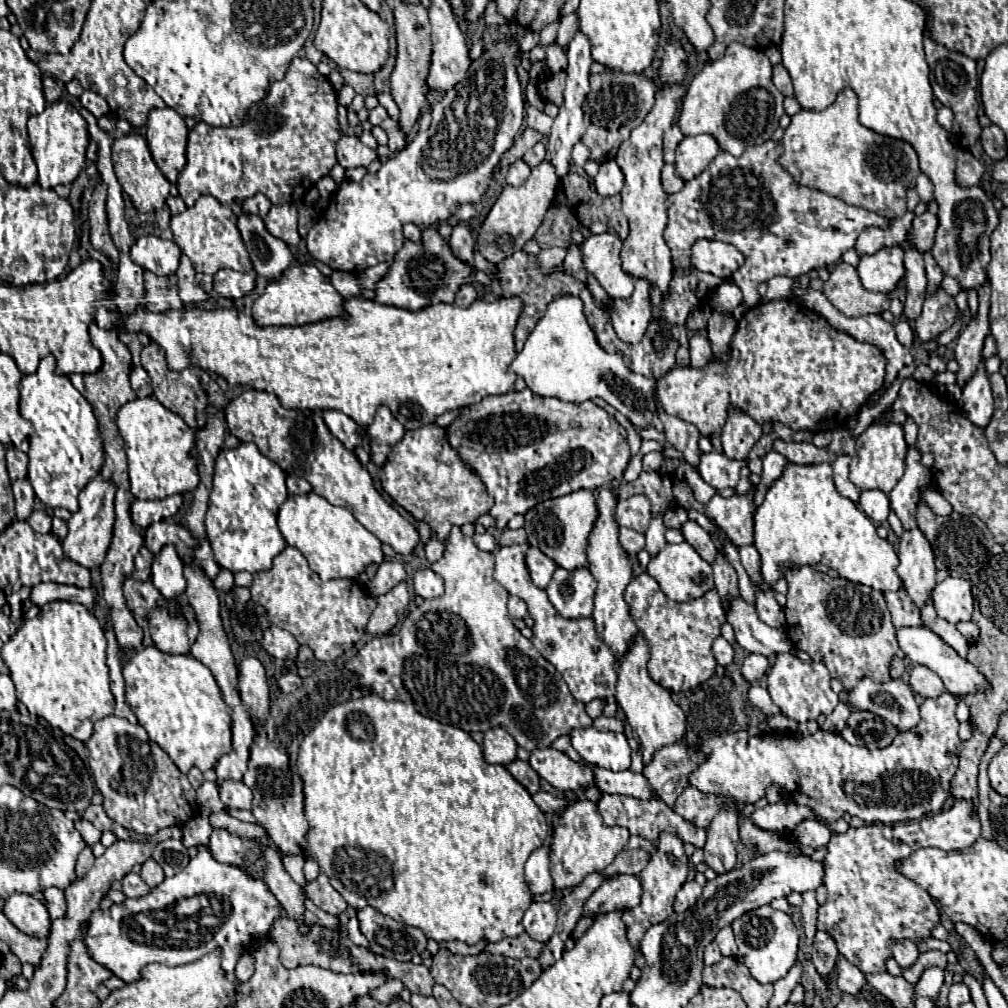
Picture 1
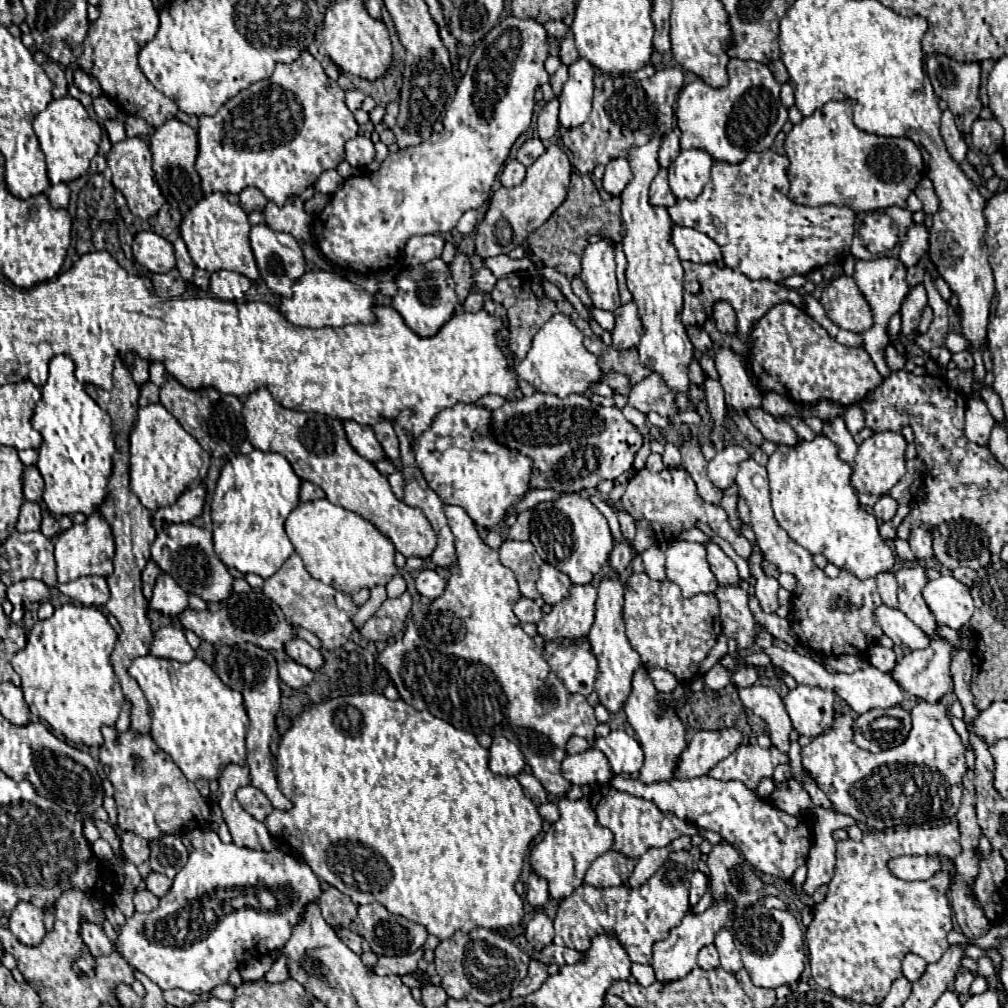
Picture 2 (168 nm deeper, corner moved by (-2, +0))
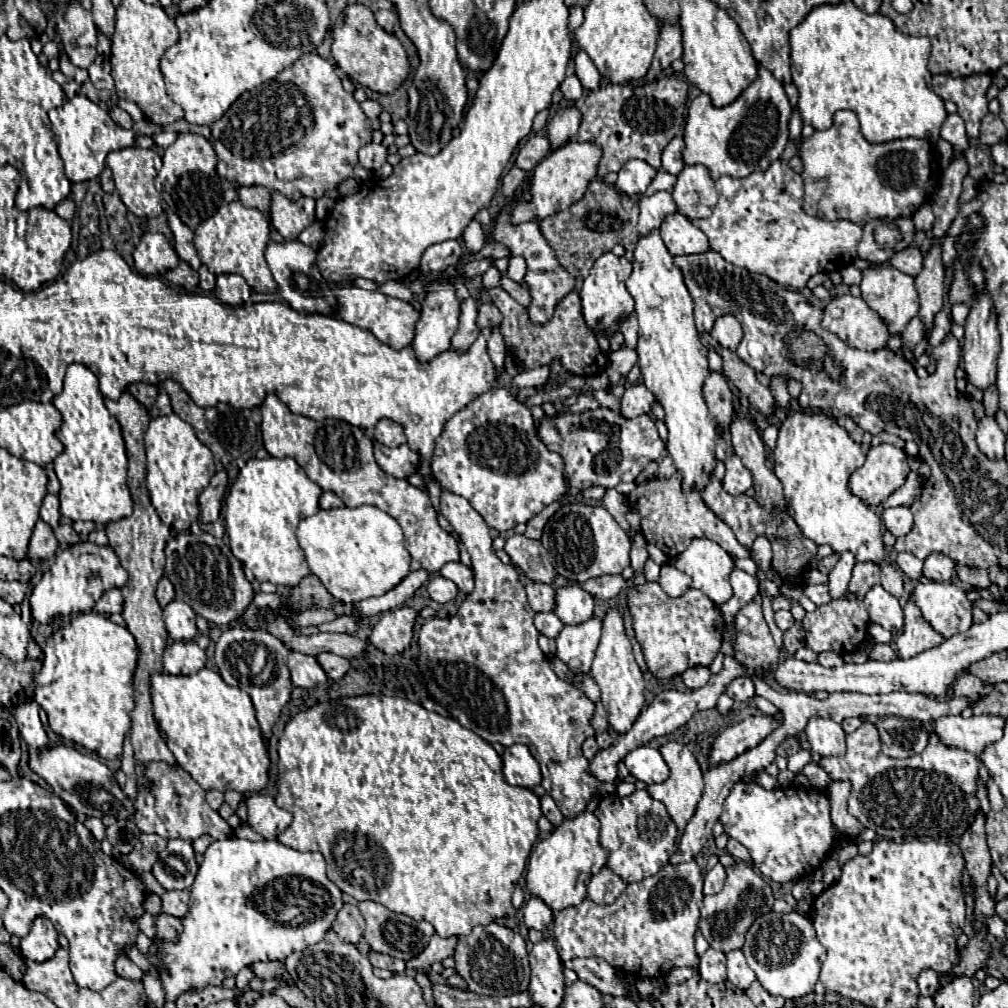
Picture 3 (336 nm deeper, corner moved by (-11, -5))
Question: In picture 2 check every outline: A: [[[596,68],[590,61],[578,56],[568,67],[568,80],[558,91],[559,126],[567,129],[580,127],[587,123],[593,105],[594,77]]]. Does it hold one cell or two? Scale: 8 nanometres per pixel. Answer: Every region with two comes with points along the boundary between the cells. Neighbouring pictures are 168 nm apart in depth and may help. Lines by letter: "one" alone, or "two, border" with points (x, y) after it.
A: one

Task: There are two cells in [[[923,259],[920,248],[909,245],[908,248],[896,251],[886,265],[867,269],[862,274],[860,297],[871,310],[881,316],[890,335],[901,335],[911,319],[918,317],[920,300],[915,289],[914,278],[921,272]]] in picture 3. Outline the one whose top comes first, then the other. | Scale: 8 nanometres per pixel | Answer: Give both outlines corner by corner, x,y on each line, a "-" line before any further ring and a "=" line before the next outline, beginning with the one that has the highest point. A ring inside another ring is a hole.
909,245
908,248
896,251
887,264
914,279
921,272
923,259
924,256
921,254
920,248
=
888,264
879,265
875,269
867,269
862,275
860,297
865,300
871,310
881,316
890,335
901,335
911,319
918,317
920,309
920,300
915,289
914,279

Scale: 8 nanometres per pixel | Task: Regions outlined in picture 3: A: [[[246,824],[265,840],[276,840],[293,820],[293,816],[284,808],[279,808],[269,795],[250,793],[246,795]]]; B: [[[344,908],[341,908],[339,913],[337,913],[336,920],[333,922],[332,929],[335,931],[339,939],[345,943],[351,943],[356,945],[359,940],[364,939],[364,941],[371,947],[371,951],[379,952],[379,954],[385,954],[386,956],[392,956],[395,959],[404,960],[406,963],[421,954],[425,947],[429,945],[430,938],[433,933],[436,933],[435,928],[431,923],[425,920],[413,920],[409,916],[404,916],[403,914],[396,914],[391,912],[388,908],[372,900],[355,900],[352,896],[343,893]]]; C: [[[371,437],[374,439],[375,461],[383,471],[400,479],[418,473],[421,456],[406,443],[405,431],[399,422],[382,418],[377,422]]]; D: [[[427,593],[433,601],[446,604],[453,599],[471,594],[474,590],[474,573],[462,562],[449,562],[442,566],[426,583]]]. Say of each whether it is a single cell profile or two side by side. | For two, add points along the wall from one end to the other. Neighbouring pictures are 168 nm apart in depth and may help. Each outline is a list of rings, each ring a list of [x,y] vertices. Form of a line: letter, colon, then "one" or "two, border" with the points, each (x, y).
A: one
B: two, border (344, 904), (348, 902), (354, 905), (362, 916), (364, 920), (362, 938)
C: two, border (374, 441), (382, 443), (387, 447), (395, 447), (401, 443), (406, 443)
D: two, border (438, 573), (449, 579), (456, 586), (459, 594)

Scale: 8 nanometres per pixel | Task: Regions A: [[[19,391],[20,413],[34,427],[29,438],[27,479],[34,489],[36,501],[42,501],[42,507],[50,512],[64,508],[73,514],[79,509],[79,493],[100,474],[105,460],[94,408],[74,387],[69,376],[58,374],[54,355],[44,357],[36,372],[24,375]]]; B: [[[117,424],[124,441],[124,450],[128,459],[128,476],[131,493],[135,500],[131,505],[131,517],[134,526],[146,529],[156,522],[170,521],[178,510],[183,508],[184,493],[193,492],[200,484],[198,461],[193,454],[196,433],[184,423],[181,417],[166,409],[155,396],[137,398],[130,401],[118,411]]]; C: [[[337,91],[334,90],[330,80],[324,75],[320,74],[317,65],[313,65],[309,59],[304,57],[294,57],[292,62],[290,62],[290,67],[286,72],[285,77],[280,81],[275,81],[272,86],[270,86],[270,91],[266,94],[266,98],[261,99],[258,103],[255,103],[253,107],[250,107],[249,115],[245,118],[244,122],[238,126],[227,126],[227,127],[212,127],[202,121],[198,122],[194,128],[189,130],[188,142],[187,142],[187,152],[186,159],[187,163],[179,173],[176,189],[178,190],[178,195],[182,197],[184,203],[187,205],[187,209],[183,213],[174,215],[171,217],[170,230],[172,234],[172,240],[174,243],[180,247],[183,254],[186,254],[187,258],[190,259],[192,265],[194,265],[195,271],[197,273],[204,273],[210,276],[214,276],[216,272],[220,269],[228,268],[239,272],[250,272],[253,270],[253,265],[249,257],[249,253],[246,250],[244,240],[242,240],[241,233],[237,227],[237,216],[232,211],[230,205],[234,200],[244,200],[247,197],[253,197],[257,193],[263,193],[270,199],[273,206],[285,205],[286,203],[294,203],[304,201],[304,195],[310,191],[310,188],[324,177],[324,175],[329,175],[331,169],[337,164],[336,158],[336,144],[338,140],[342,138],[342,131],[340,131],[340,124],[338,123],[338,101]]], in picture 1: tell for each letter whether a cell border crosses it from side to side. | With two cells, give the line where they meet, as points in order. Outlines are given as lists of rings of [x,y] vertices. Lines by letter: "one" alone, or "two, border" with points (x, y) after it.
A: one
B: two, border (182, 494), (172, 494), (160, 499), (135, 499)
C: two, border (229, 206), (220, 202), (211, 194), (202, 194), (188, 207)

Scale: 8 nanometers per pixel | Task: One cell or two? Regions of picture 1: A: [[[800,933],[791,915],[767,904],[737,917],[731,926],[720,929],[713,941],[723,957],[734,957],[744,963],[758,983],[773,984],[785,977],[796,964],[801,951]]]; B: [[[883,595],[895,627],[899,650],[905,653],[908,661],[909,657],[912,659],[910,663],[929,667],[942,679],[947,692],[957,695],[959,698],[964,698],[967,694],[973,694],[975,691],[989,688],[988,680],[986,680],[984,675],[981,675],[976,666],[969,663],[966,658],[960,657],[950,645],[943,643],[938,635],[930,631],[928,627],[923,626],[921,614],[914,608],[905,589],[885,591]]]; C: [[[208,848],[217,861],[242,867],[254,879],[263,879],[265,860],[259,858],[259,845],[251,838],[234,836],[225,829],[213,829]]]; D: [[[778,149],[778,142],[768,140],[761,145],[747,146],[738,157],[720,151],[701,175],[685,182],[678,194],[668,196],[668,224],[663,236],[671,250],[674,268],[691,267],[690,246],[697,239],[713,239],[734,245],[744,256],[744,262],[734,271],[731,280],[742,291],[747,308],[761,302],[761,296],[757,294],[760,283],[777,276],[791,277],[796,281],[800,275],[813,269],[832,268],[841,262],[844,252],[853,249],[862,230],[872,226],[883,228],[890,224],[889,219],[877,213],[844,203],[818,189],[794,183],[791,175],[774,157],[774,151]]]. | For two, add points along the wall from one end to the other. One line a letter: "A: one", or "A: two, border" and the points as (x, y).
A: two, border (731, 926), (737, 947), (737, 957)
B: two, border (922, 626), (897, 626), (895, 628)
C: one
D: one

